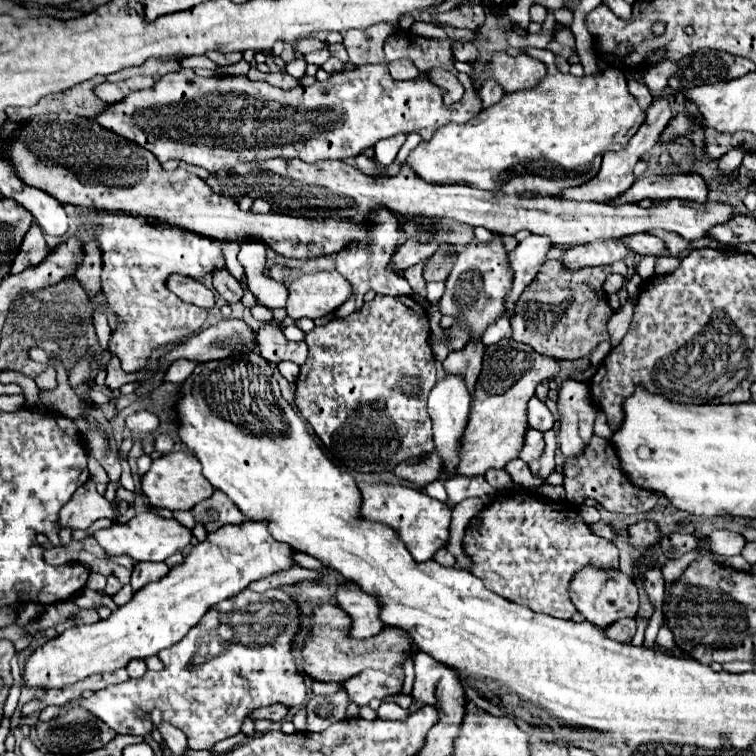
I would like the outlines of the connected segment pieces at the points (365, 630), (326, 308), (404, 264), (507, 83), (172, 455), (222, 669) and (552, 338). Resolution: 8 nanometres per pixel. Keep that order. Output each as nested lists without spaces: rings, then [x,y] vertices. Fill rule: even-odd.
[[[351,582],[339,584],[335,592],[337,606],[351,616],[351,634],[355,638],[371,638],[377,636],[383,628],[379,620],[379,602],[375,596],[367,596],[361,588]]]
[[[317,272],[297,278],[289,286],[289,298],[285,304],[287,316],[319,318],[339,308],[351,296],[351,284],[339,272]]]
[[[439,232],[435,236],[435,242],[429,242],[429,244],[419,244],[419,242],[411,242],[411,240],[407,240],[405,244],[401,244],[395,250],[395,254],[391,256],[391,268],[393,268],[393,272],[407,270],[409,266],[413,266],[413,264],[429,258],[433,252],[437,252],[445,244],[445,236],[447,236],[447,232]]]
[[[495,52],[489,66],[489,76],[495,78],[505,88],[505,92],[533,88],[545,78],[545,74],[545,64],[529,58],[527,54],[509,56],[505,52]]]
[[[169,452],[157,460],[153,460],[151,470],[141,480],[141,490],[149,498],[149,502],[155,508],[167,508],[171,512],[175,510],[191,510],[195,504],[205,500],[213,494],[213,486],[203,476],[199,468],[199,460],[191,456],[191,452]]]
[[[267,590],[267,592],[243,592],[223,600],[221,604],[213,606],[201,622],[189,630],[189,634],[177,642],[175,646],[159,652],[157,656],[165,664],[165,670],[151,672],[147,670],[137,680],[127,680],[115,686],[107,686],[97,690],[91,698],[75,698],[65,704],[63,710],[83,708],[107,726],[111,726],[117,734],[139,734],[145,736],[151,732],[151,712],[153,708],[161,710],[163,720],[173,724],[175,728],[183,730],[193,750],[209,750],[215,742],[225,740],[241,732],[241,722],[253,708],[283,704],[287,708],[301,706],[305,702],[305,680],[297,672],[293,656],[291,656],[291,642],[299,632],[299,610],[295,600],[283,590]],[[137,712],[145,712],[147,716],[141,720]]]
[[[559,260],[545,262],[537,274],[537,278],[525,288],[521,294],[515,316],[511,316],[511,330],[517,342],[529,344],[539,354],[561,358],[561,360],[575,360],[587,356],[595,350],[599,342],[609,340],[607,334],[607,320],[611,318],[613,310],[607,304],[607,296],[603,292],[603,282],[609,274],[627,274],[627,266],[623,260],[613,262],[609,266],[595,266],[595,268],[581,268],[581,270],[563,270]]]

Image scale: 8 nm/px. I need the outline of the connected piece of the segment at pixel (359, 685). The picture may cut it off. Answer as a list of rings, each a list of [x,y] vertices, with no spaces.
[[[401,668],[391,674],[379,670],[359,672],[359,676],[351,676],[351,680],[347,680],[343,686],[351,702],[355,702],[357,706],[367,706],[373,698],[383,700],[389,694],[399,694],[403,686],[403,672]]]

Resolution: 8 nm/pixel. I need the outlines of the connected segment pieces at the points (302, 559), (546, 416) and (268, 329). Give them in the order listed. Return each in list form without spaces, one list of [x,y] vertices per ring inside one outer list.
[[[296,553],[294,556],[294,560],[297,562],[298,565],[304,568],[317,570],[317,571],[325,569],[325,566],[323,566],[323,564],[319,562],[319,560],[307,556],[306,554]]]
[[[533,396],[527,404],[527,424],[529,424],[529,428],[535,428],[539,432],[551,430],[555,426],[553,414],[545,406],[545,402],[541,402],[537,396]]]
[[[265,322],[261,326],[261,330],[257,332],[257,344],[259,344],[259,354],[269,362],[291,360],[291,362],[303,366],[307,360],[307,344],[289,342],[283,336],[281,328],[273,322]]]

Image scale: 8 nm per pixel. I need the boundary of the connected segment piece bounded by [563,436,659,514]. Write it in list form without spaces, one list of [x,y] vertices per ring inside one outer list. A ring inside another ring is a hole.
[[[599,436],[591,438],[591,444],[587,444],[587,452],[583,452],[583,456],[577,456],[575,460],[565,460],[563,476],[565,476],[563,488],[567,492],[567,500],[573,506],[581,506],[581,500],[585,498],[595,498],[601,506],[605,506],[605,510],[637,514],[637,512],[649,512],[655,506],[659,496],[655,492],[633,486],[621,472],[621,466],[611,442]]]

